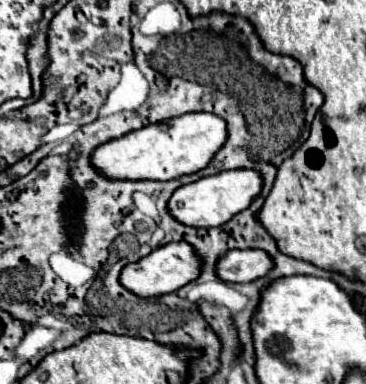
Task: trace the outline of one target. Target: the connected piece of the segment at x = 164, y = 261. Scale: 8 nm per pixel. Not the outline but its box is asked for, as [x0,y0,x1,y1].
[120,242,204,296]

